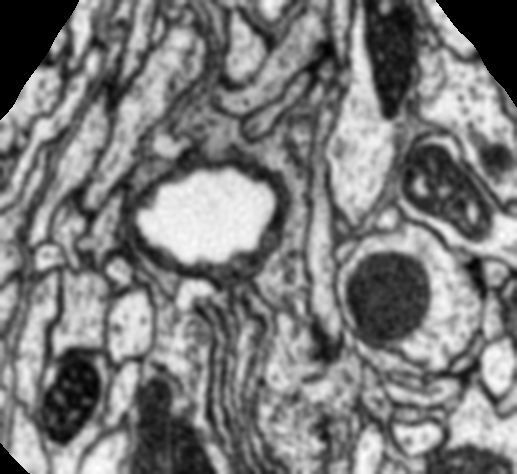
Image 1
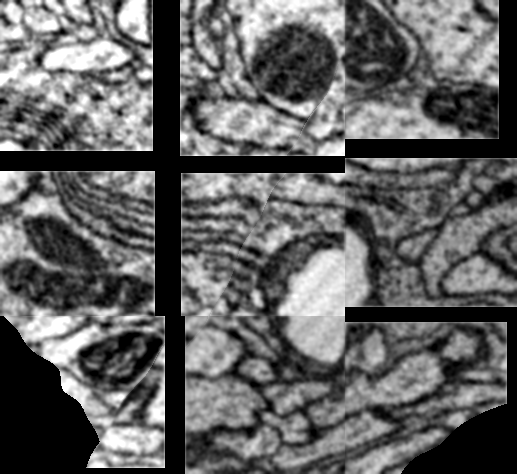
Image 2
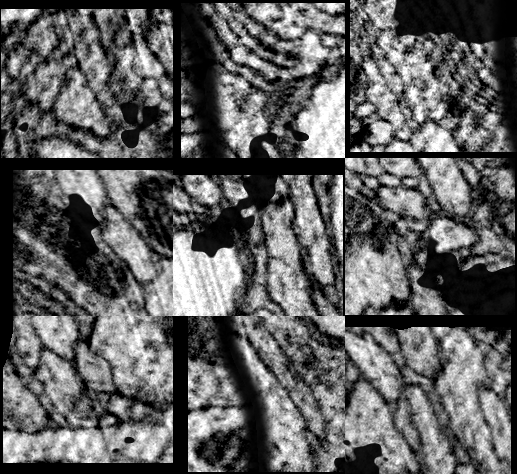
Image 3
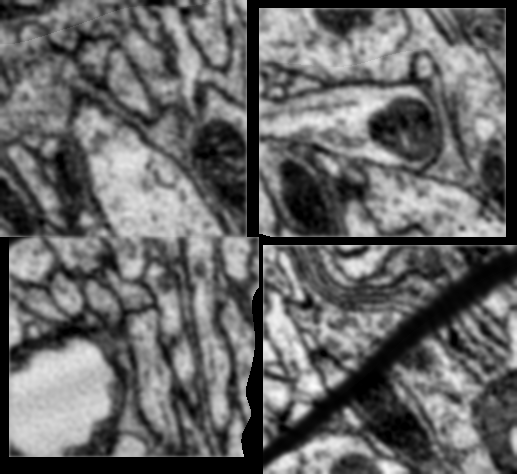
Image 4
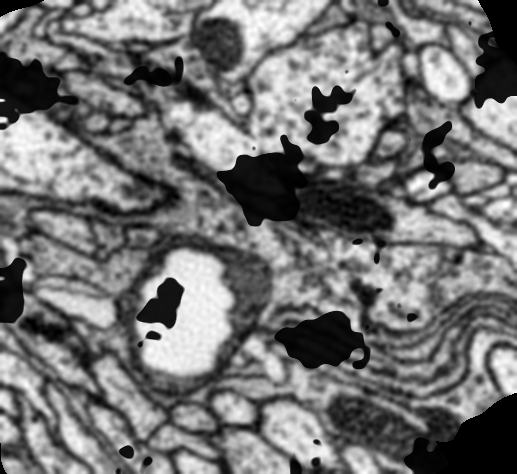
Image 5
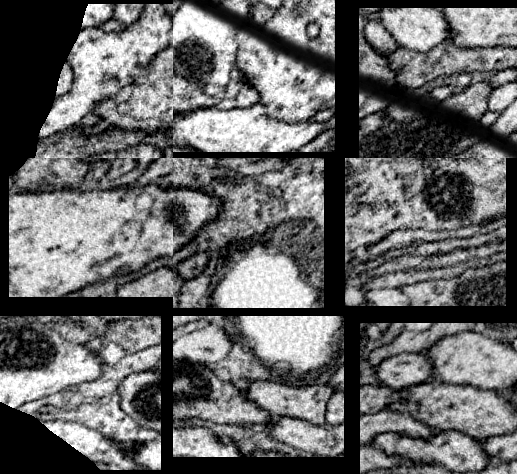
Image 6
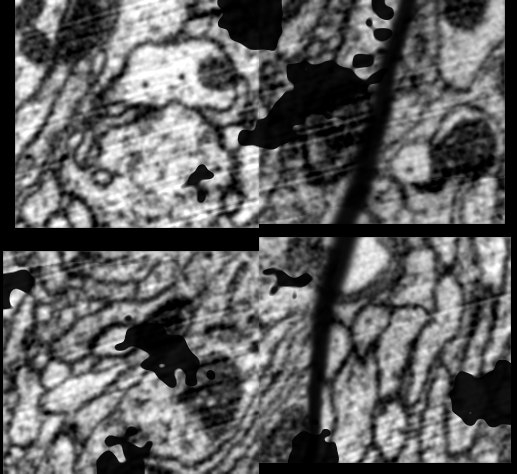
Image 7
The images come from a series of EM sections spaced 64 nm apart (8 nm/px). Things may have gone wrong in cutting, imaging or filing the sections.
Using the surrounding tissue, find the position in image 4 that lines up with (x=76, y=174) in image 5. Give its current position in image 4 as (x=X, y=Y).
(x=88, y=118)

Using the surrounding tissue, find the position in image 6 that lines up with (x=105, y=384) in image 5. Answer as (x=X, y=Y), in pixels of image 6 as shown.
(x=251, y=398)

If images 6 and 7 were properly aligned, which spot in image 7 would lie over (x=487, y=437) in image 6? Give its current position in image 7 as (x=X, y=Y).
(x=371, y=440)

